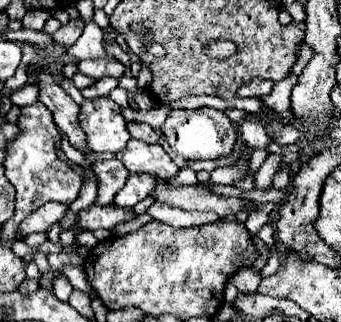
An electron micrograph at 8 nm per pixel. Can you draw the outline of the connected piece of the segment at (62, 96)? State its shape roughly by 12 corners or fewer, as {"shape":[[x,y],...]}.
{"shape":[[39,72],[39,102],[75,150],[89,154],[79,104]]}

